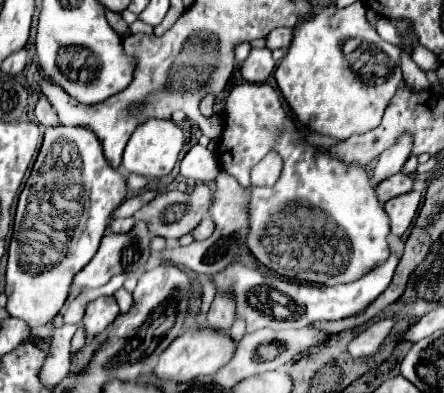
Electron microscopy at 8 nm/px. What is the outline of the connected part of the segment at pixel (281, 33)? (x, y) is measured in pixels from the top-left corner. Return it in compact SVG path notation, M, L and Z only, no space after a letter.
M274 29L268 37L266 37L266 45L268 45L268 49L278 49L278 47L282 47L282 49L288 49L290 47L290 41L292 41L292 35L294 35L294 29Z

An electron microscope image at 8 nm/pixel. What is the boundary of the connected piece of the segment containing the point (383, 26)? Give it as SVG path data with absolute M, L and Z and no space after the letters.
M378 17L376 31L378 31L378 35L380 35L384 41L388 41L388 43L392 43L392 45L398 45L400 49L404 47L404 45L402 45L402 41L400 41L400 37L398 37L398 33L396 33L396 29L394 29L394 27L388 23L388 19Z

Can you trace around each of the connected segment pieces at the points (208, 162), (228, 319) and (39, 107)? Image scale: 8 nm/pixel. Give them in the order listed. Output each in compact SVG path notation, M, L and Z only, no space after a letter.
M192 145L180 161L180 173L188 183L210 183L218 175L216 155L202 145Z
M218 293L210 305L210 311L208 311L208 325L222 329L222 331L228 331L234 321L234 315L236 315L234 309L236 309L236 303L234 303L232 295Z
M40 99L40 101L36 103L34 115L36 115L38 123L44 125L44 127L56 127L56 125L60 125L60 119L58 119L56 111L52 109L50 101L46 101L46 99Z

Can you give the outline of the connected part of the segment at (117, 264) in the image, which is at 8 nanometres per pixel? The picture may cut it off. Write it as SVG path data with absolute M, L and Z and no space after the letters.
M136 223L132 227L132 231L128 231L124 235L116 235L116 233L104 235L98 253L74 277L74 287L78 287L78 289L94 289L94 287L106 285L114 275L120 275L120 273L136 273L150 259L150 241L152 241L152 233L148 231L148 227L144 227L144 223Z

